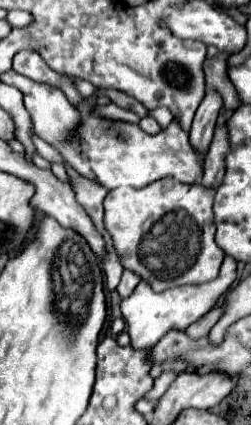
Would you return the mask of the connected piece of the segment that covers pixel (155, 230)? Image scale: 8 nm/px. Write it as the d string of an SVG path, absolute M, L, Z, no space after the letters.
M163 179L141 187L119 187L107 193L105 197L105 227L113 237L113 245L119 253L119 259L125 269L133 269L133 273L141 275L155 291L165 291L169 287L185 285L185 283L201 283L205 279L213 279L225 253L215 243L215 221L213 221L213 187L205 185L185 185L171 183L169 189L163 189Z

